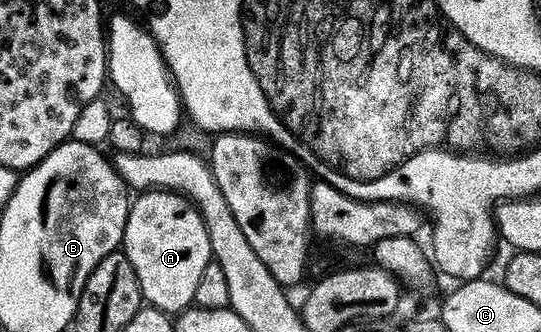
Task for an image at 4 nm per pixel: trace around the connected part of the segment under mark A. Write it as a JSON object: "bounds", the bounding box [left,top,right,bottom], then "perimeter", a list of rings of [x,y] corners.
{"bounds":[123,190,214,315],"perimeter":[[[150,190],[138,198],[130,205],[128,222],[149,224],[149,240],[133,240],[133,228],[127,228],[123,251],[139,278],[142,299],[165,315],[180,315],[194,305],[199,282],[214,259],[208,228],[195,206],[177,193]]]}

